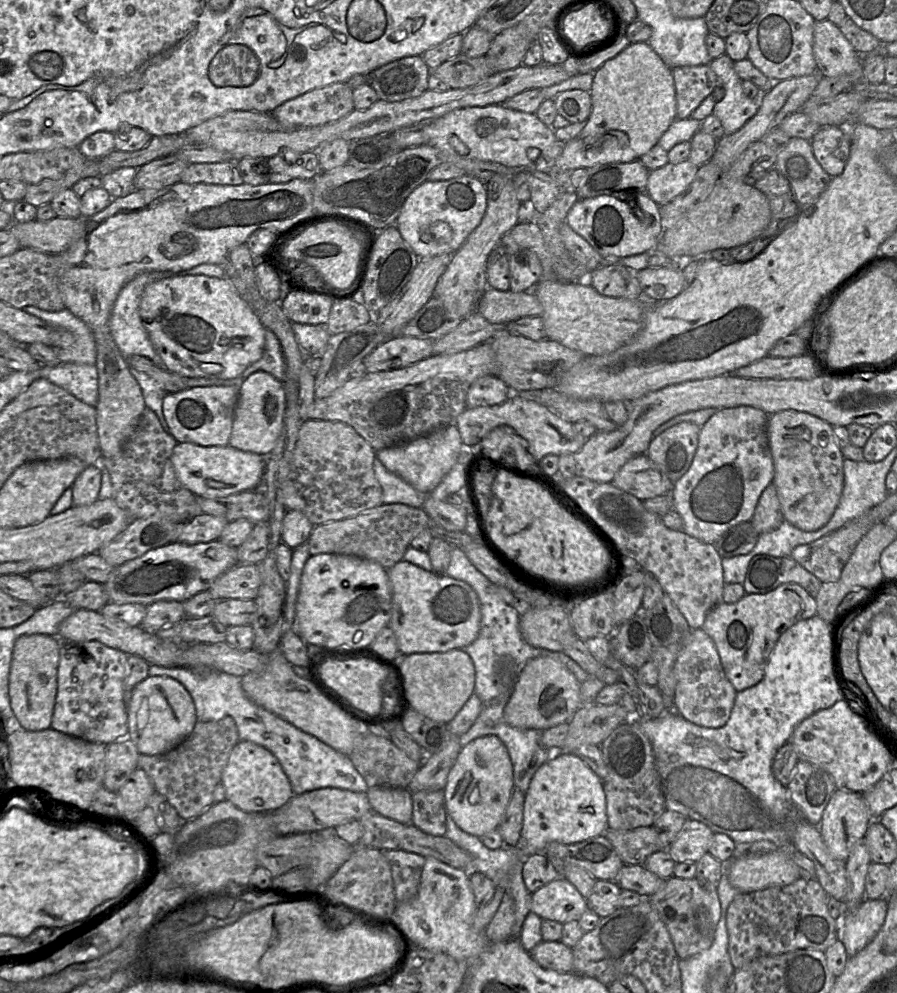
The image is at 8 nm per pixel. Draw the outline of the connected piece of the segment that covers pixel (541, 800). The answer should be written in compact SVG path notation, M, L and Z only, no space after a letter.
M557 750L548 761L537 769L531 779L525 793L522 833L515 847L522 852L522 859L526 859L532 854L543 852L550 842L579 843L603 835L607 828L606 796L603 781L577 755Z

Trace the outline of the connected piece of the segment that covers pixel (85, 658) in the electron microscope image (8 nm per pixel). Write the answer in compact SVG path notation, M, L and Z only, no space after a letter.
M61 640L57 694L52 729L84 740L108 745L128 736L123 681L128 655L99 641Z

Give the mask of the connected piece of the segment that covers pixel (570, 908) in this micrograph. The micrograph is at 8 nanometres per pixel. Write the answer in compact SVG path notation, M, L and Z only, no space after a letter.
M563 877L554 879L531 896L530 912L537 914L542 920L564 924L579 920L587 911L586 898Z

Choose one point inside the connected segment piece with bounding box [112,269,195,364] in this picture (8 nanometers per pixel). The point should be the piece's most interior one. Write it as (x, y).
(131, 337)

